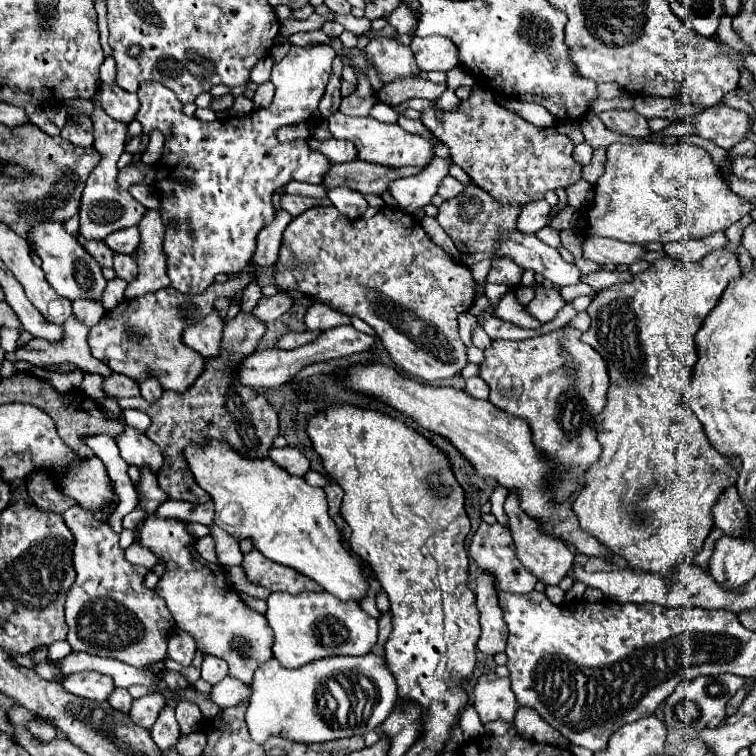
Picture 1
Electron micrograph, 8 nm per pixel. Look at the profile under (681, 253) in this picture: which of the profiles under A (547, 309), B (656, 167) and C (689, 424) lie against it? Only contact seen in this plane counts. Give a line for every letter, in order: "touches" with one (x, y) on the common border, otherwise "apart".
A: apart
B: touches (694, 238)
C: touches (696, 261)

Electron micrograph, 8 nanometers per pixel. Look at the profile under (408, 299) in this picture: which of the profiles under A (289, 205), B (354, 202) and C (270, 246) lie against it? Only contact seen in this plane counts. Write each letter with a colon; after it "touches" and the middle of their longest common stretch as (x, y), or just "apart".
A: touches (311, 207)
B: touches (343, 213)
C: touches (282, 241)

